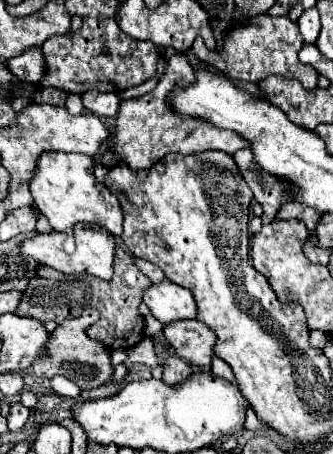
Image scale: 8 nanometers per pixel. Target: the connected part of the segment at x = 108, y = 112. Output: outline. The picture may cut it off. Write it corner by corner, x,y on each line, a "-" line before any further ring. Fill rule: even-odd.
85,92
81,96
81,100
83,100
83,108
87,112
97,114
97,116
115,116
117,110
119,110
119,104
121,104
119,96
111,94
111,92
105,92
105,94
101,94
101,92

